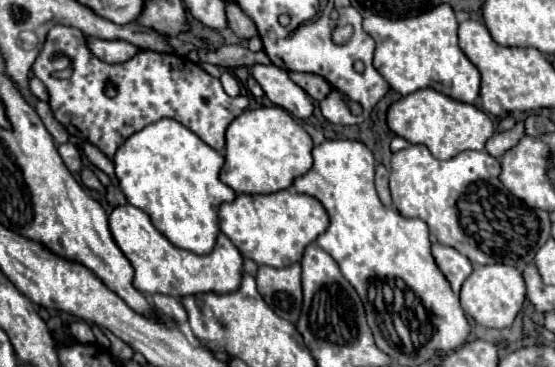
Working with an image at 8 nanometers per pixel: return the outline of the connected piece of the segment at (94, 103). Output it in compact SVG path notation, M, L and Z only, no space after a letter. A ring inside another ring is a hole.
M70 26L50 28L44 48L32 66L32 74L48 88L54 118L68 130L68 134L98 146L108 158L114 158L114 150L118 150L130 134L160 118L182 122L208 146L222 152L228 124L248 108L246 96L230 98L218 78L204 72L186 56L140 50L122 64L106 64L90 54L84 34ZM54 52L64 52L66 58L52 60ZM108 84L118 88L118 96L108 98L104 94Z

